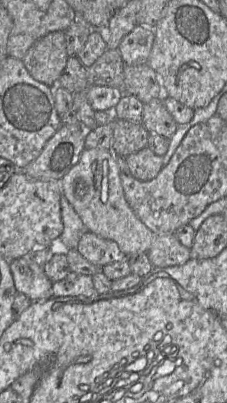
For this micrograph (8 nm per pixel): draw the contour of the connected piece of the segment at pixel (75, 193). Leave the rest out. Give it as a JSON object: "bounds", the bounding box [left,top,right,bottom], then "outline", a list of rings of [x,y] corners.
{"bounds":[61,149,154,256],"outline":[[[84,149],[80,159],[61,179],[62,194],[83,222],[86,231],[117,243],[126,256],[147,253],[154,240],[154,233],[135,215],[126,201],[116,156],[111,149]]]}

